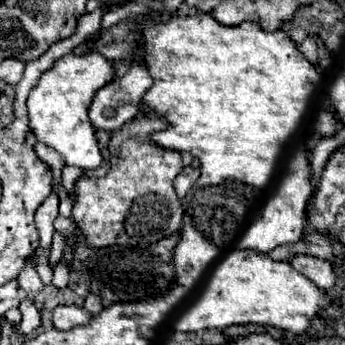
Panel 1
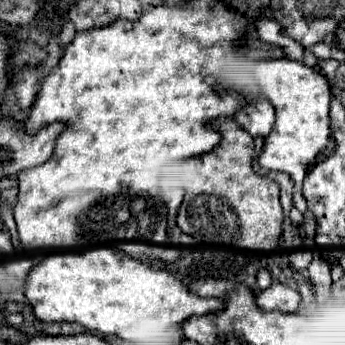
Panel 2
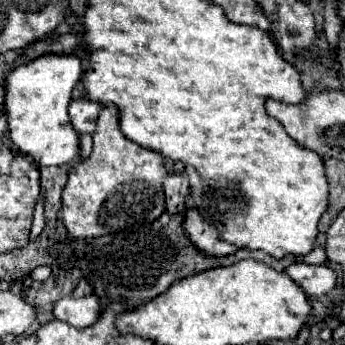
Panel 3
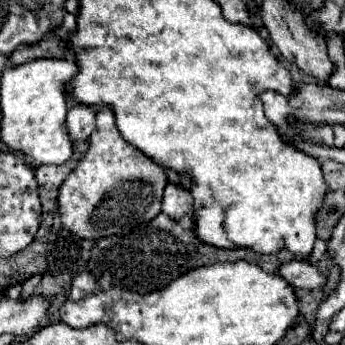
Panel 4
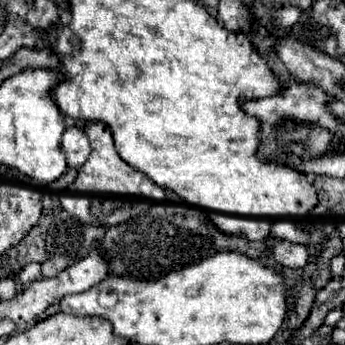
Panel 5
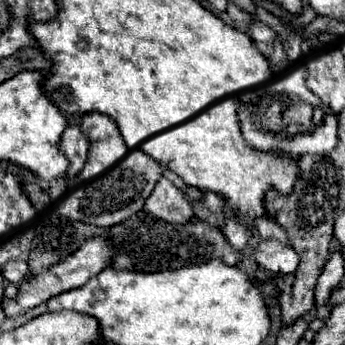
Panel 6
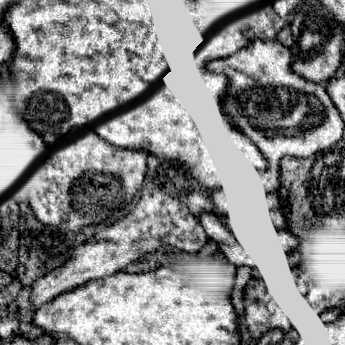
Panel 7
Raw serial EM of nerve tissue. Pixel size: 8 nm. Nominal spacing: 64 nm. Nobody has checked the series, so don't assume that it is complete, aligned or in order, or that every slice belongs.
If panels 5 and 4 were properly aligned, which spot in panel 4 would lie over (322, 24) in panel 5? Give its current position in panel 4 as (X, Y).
(322, 20)

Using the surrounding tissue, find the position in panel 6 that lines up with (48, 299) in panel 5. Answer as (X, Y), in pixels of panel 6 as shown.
(37, 297)

